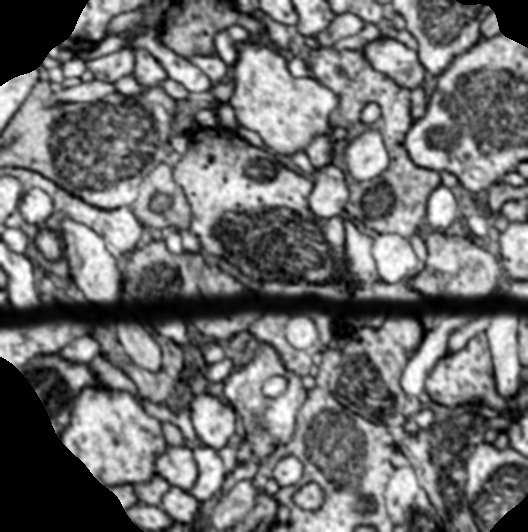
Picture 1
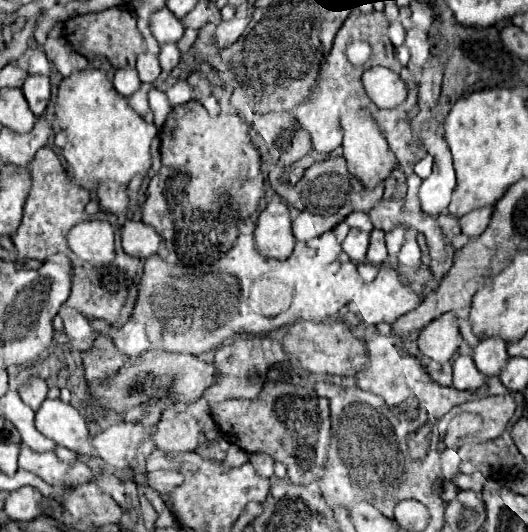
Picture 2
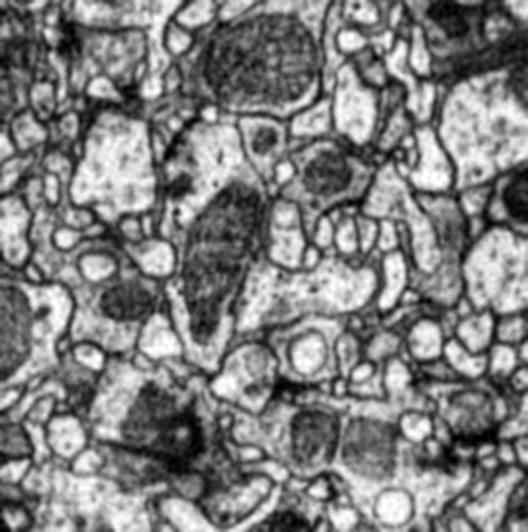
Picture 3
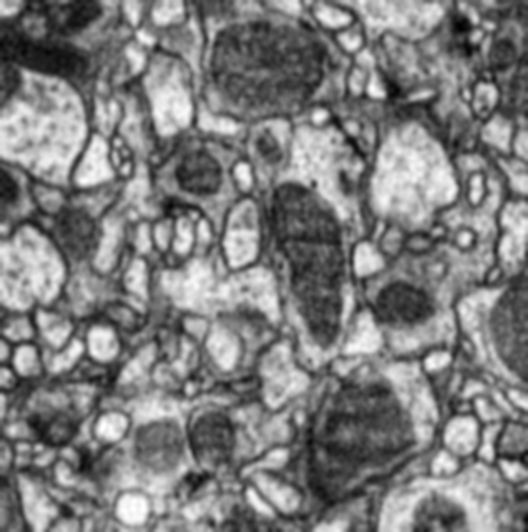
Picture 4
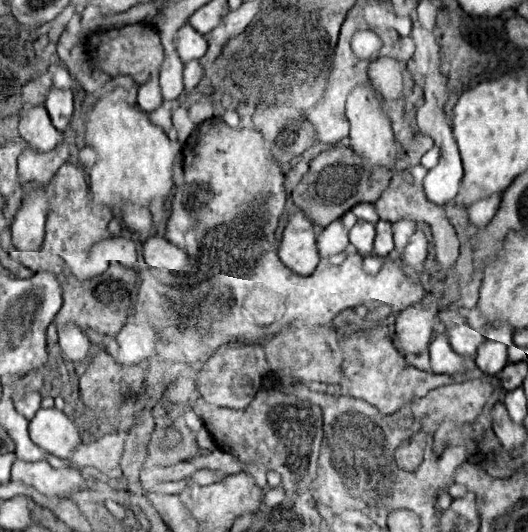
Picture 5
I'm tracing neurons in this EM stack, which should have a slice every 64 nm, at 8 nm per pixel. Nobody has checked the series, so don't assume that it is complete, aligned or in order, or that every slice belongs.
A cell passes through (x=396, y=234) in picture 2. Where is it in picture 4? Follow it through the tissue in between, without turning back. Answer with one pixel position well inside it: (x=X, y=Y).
(x=143, y=244)

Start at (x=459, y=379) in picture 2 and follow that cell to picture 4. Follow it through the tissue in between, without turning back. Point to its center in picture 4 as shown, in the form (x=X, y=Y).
(x=57, y=363)

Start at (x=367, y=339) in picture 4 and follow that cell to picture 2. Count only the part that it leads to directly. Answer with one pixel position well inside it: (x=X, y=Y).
(x=129, y=340)

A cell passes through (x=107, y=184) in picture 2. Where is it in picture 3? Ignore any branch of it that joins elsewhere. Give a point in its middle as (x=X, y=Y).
(x=129, y=227)

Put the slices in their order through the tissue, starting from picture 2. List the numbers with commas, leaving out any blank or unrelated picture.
2, 5, 1, 3, 4

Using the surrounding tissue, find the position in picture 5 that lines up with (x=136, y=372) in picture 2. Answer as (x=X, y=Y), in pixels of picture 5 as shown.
(x=129, y=381)

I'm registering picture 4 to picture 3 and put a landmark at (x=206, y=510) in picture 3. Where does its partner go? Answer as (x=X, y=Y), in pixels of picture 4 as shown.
(x=321, y=510)

